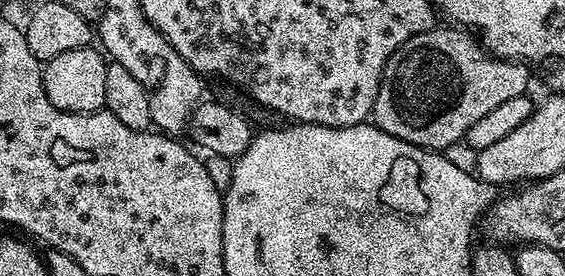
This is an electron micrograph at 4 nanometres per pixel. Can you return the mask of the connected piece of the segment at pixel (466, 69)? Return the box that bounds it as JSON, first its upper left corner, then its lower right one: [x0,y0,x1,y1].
[372,25,532,153]

